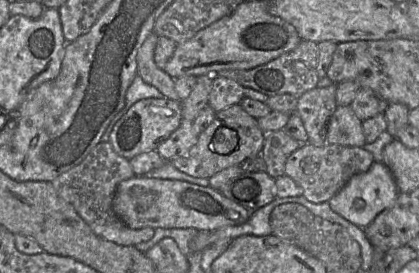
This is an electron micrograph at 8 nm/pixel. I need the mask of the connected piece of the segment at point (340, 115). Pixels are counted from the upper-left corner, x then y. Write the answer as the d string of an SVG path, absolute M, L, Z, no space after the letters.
M337 106L328 121L327 141L349 147L363 147L366 139L362 129L362 121L350 106Z

